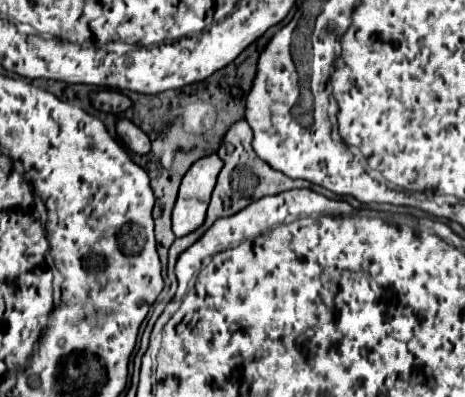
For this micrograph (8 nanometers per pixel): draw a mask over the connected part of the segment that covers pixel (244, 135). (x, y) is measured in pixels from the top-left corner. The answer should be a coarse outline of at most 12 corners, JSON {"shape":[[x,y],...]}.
{"shape":[[245,120],[217,152],[225,162],[197,228],[243,210],[253,200],[309,182],[285,178],[261,158]]}

